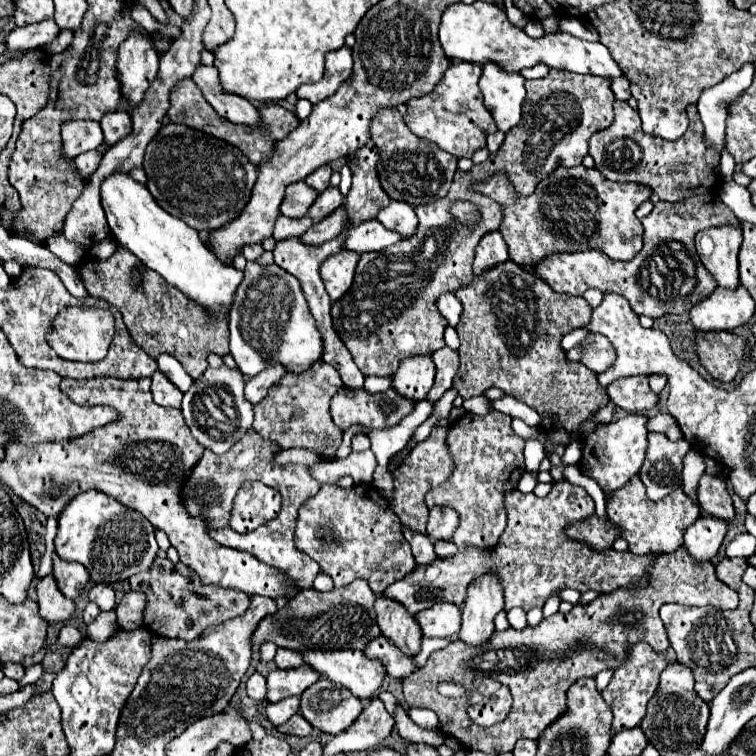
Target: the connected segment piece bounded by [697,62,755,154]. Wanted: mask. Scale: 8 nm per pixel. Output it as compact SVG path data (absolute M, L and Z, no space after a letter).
M743 64L739 72L727 76L727 80L703 90L697 100L699 116L705 128L705 140L711 150L723 154L727 138L725 138L725 120L727 120L727 106L751 84L755 74L755 64Z

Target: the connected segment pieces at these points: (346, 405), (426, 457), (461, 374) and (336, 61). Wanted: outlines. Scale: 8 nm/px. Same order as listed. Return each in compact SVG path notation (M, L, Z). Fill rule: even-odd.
M341 388L339 394L331 400L331 416L339 428L347 430L351 424L363 424L367 428L391 428L397 426L407 414L411 414L417 406L417 400L405 398L395 388L389 388L387 392L379 394L367 394L365 390L351 390L351 388Z
M449 426L435 428L429 434L429 438L419 442L403 460L403 464L393 470L393 498L389 500L389 508L399 516L405 528L419 534L425 534L425 524L427 524L427 514L429 514L429 508L425 504L425 494L433 486L439 486L443 480L447 480L455 470L455 462L447 446L447 434L449 434Z
M513 260L487 268L483 274L473 276L473 282L469 286L461 286L453 294L463 304L461 320L455 326L461 340L461 368L455 374L453 386L457 388L459 396L473 398L485 394L493 386L501 388L507 396L525 402L543 416L543 430L551 442L567 446L569 442L579 440L581 424L609 400L603 386L597 382L597 374L581 362L567 360L567 354L561 348L561 338L565 334L587 326L591 320L591 306L585 302L585 298L555 292L547 282L543 282L533 272L527 272Z
M343 46L339 50L331 50L325 56L325 76L315 84L303 84L297 88L299 98L307 98L311 104L317 104L331 94L353 74L353 58L351 48Z

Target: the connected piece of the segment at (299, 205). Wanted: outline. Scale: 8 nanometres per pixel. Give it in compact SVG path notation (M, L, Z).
M303 180L287 186L285 198L281 204L281 214L289 218L301 218L309 206L315 202L319 192L315 192L311 186L307 186Z

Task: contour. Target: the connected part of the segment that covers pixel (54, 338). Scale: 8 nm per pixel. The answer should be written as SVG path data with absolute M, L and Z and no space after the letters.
M67 308L63 310L53 326L51 336L48 336L50 346L57 350L59 356L67 360L87 360L95 362L107 356L111 338L113 338L113 316L107 310L97 308Z

